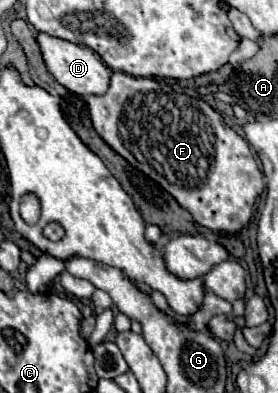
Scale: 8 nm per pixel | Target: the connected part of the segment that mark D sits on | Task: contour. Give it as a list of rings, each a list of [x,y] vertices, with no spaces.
[[[39,32],[35,40],[37,40],[39,48],[41,48],[41,54],[43,54],[47,70],[67,90],[71,90],[71,92],[75,92],[79,96],[85,96],[85,94],[105,94],[107,92],[111,70],[103,64],[99,54],[95,54],[91,48],[83,48],[79,44],[73,44],[69,40],[61,40],[61,38],[49,36],[45,32]]]

